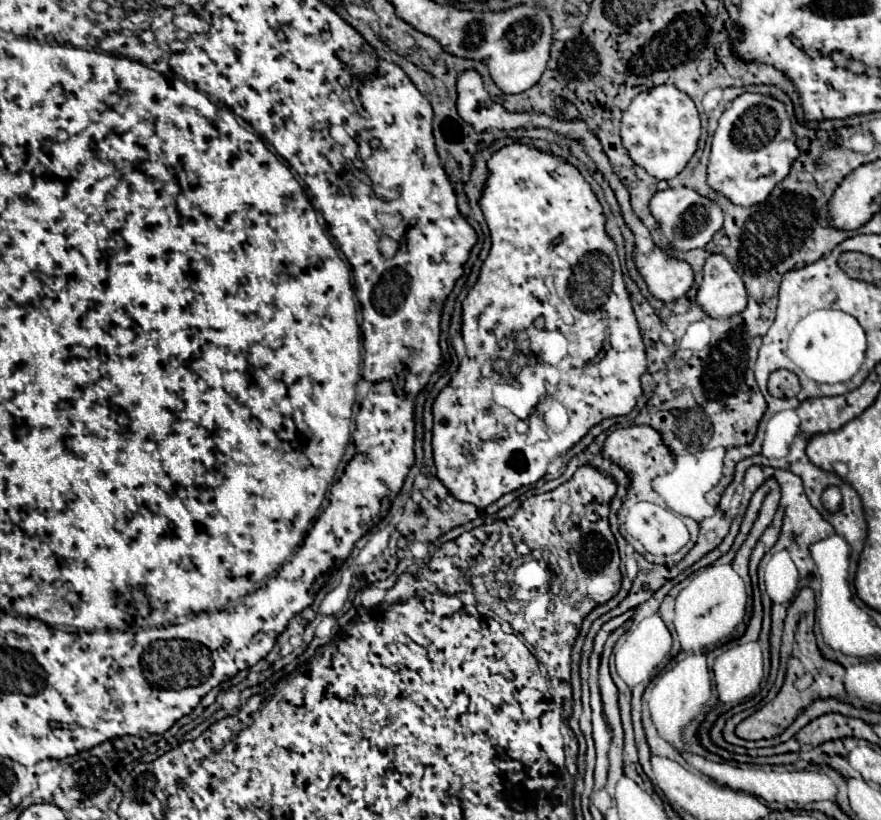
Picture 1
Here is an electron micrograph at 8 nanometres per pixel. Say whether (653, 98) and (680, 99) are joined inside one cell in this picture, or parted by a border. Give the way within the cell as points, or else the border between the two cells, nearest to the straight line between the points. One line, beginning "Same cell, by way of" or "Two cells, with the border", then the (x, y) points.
Same cell, by way of (667, 93)

